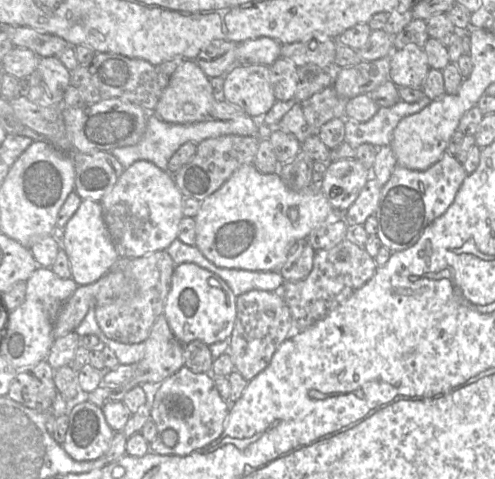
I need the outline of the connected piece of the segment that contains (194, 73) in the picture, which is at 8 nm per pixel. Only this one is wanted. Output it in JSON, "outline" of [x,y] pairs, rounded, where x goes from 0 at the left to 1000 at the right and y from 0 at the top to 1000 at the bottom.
{"outline":[[[370,125],[343,161],[307,236],[333,255],[354,259],[394,257],[424,246],[436,205],[446,205],[436,203],[424,165],[394,125]]]}

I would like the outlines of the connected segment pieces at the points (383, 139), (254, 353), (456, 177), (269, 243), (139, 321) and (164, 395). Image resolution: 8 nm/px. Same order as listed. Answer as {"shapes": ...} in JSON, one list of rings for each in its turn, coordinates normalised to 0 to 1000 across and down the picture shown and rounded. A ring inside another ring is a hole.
{"shapes":[[[[863,200],[836,215],[806,209],[794,221],[768,223],[762,236],[739,255],[697,248],[695,294],[715,311],[737,299],[758,307],[788,305],[804,257],[816,244],[851,232],[871,213],[873,209]]],[[[507,605],[479,620],[477,668],[463,706],[473,772],[499,795],[509,793],[545,758],[564,722],[594,691],[586,645],[564,608]]],[[[903,315],[855,357],[800,347],[788,374],[772,388],[758,441],[762,495],[790,528],[834,514],[859,476],[889,453],[913,426],[943,361],[935,344]]],[[[513,342],[491,344],[422,411],[406,422],[396,463],[396,516],[410,532],[448,559],[507,566],[564,566],[574,553],[586,516],[606,499],[689,445],[677,443],[659,409],[640,388],[596,401],[584,395],[562,361],[531,363]]],[[[335,522],[277,539],[240,537],[222,564],[242,564],[271,589],[271,616],[255,626],[196,635],[192,660],[214,704],[251,716],[293,714],[317,664],[331,653],[356,551]]],[[[372,762],[317,806],[303,856],[317,908],[303,923],[301,942],[321,950],[374,952],[412,935],[448,906],[463,854],[465,839],[444,827],[426,779],[396,779]],[[337,896],[358,902],[360,921],[352,933],[337,933],[327,921],[327,904]]]]}

